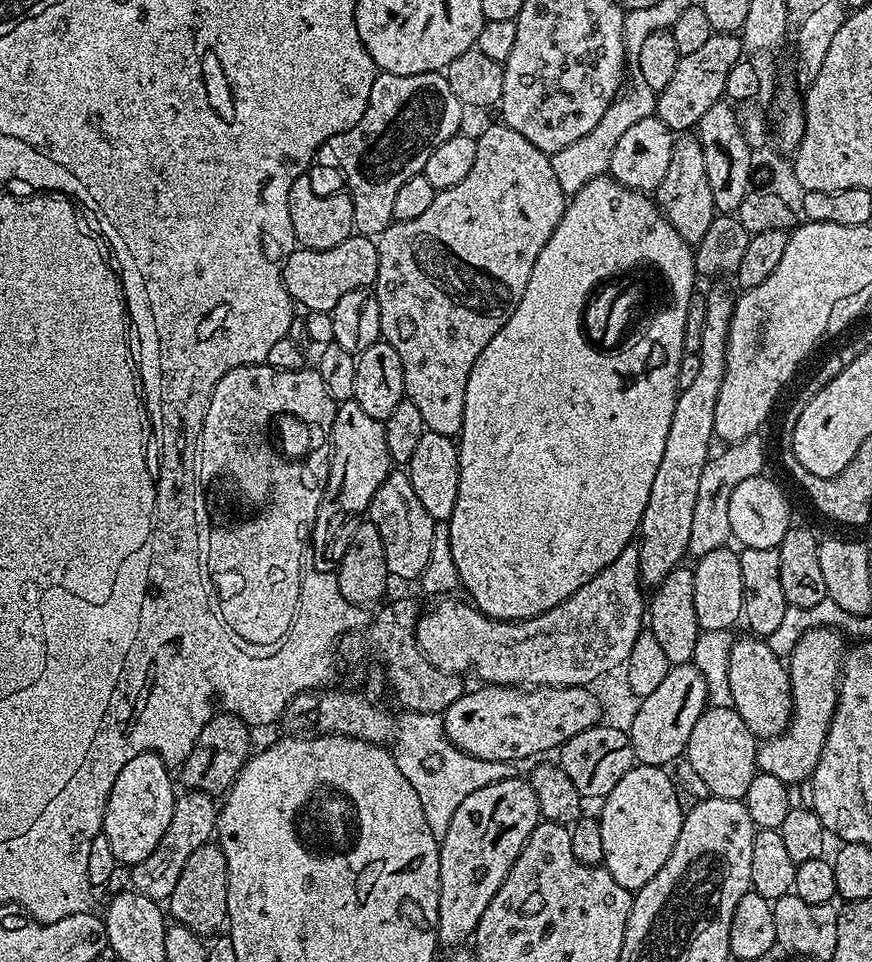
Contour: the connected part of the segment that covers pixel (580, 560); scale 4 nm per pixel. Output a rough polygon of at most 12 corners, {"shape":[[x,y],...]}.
{"shape":[[605,174],[478,354],[448,541],[529,620],[633,543],[697,291]]}

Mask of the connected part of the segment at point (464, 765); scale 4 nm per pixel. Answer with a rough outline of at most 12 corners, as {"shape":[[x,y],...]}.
{"shape":[[405,711],[396,765],[446,838],[474,790],[513,779],[506,760],[455,748],[443,715]]}

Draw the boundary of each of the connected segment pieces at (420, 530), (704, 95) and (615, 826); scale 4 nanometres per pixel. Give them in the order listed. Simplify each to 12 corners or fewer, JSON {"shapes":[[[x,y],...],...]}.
{"shapes":[[[389,471],[366,516],[389,577],[419,581],[437,521],[407,471]],[[717,32],[686,54],[654,114],[673,133],[721,103],[742,40]],[[637,763],[603,797],[603,867],[639,890],[684,814],[663,767]]]}

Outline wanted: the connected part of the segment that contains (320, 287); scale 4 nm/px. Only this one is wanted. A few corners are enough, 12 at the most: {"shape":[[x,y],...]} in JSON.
{"shape":[[353,234],[330,250],[297,247],[284,289],[308,312],[331,312],[372,288],[378,244]]}

